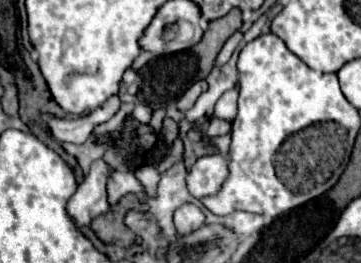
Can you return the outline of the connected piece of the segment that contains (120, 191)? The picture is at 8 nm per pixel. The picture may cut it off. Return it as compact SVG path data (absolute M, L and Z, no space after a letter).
M113 170L111 172L111 180L107 182L107 194L111 196L111 206L125 194L129 192L141 192L143 184L135 178L133 172L119 172Z

